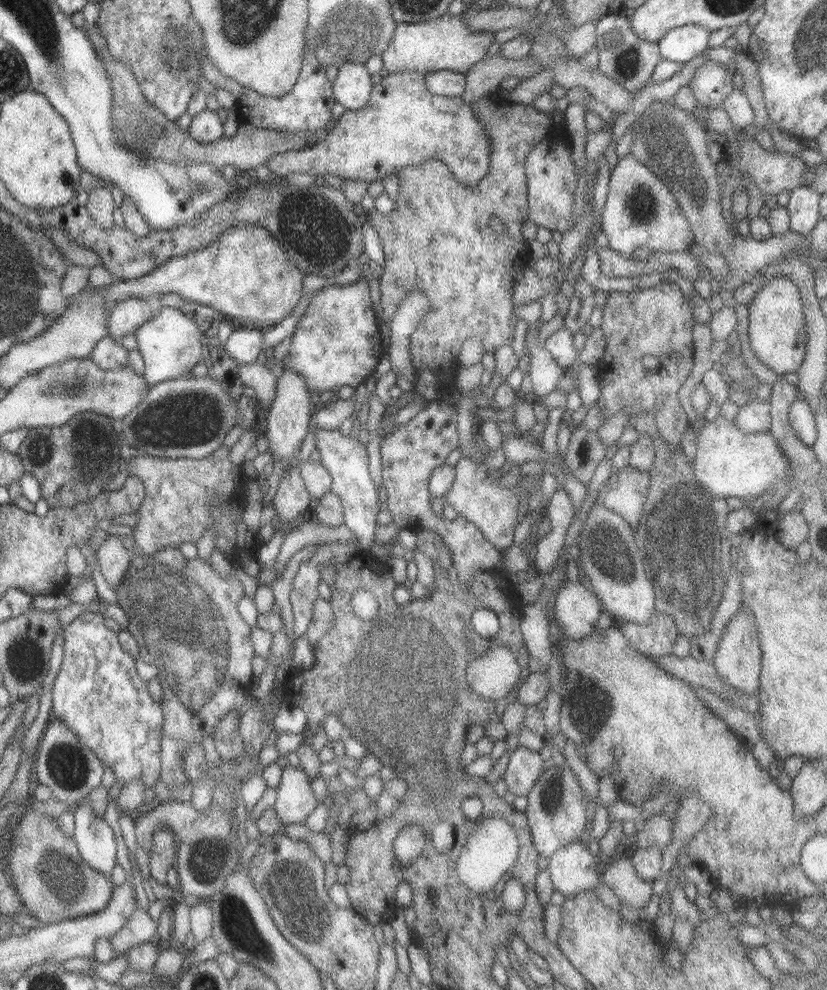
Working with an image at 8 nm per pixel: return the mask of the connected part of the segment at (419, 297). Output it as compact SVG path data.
M414 288L398 306L398 309L394 312L391 320L387 322L388 333L390 339L388 340L387 357L390 363L390 370L395 373L395 386L399 388L401 392L411 391L414 386L414 371L410 362L409 352L409 339L410 334L415 330L416 324L422 317L422 314L426 311L426 297L418 292L417 288Z

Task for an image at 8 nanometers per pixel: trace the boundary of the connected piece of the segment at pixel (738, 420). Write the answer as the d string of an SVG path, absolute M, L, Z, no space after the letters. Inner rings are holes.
M750 399L738 408L736 416L731 421L743 434L765 432L770 427L769 409L768 401Z

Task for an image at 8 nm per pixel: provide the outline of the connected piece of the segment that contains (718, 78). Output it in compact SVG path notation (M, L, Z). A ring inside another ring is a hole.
M705 61L692 72L686 84L696 100L697 105L707 110L719 107L723 99L731 92L731 74L725 67L715 61Z

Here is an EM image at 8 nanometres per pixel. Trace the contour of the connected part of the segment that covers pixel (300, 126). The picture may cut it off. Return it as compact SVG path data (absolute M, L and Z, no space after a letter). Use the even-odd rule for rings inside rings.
M305 51L299 76L287 94L278 97L261 96L254 90L243 87L234 106L238 123L240 126L249 125L287 135L326 132L334 121L331 106L335 101L332 97L332 83L325 77L325 70L326 66L319 64L312 52Z

